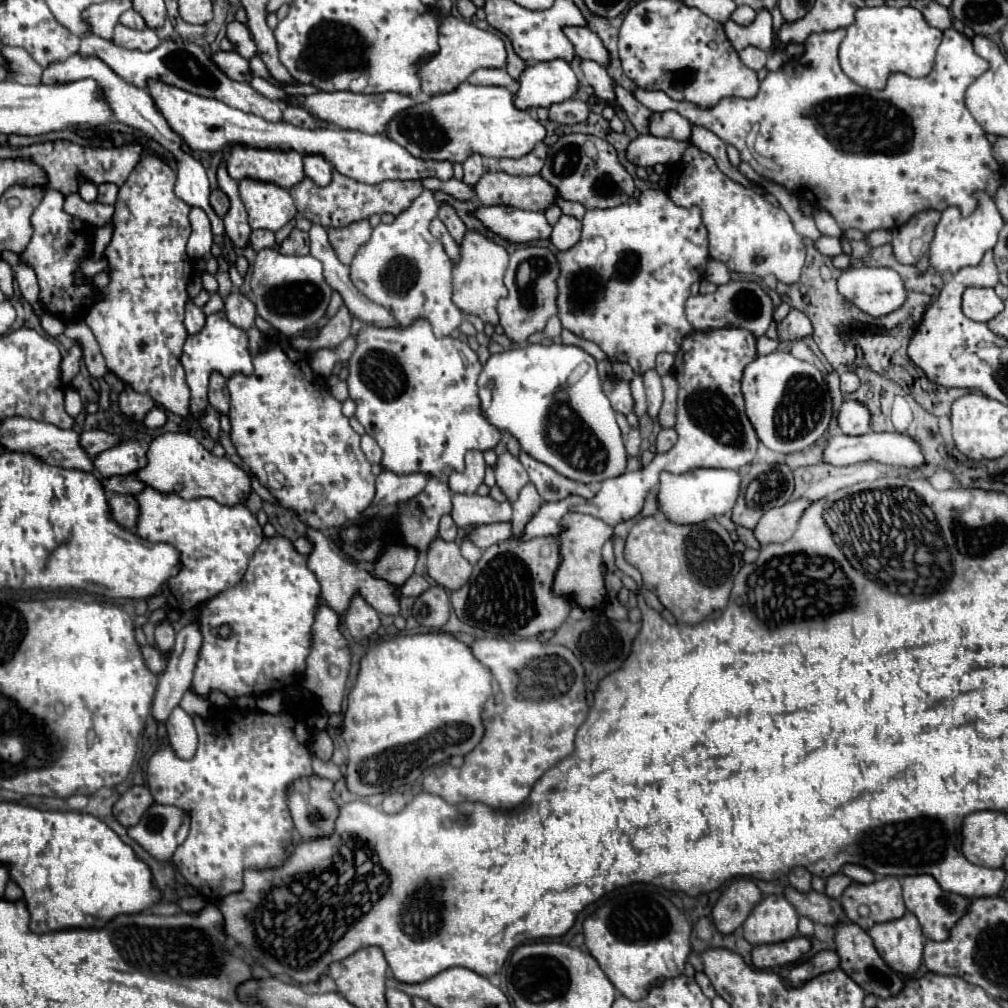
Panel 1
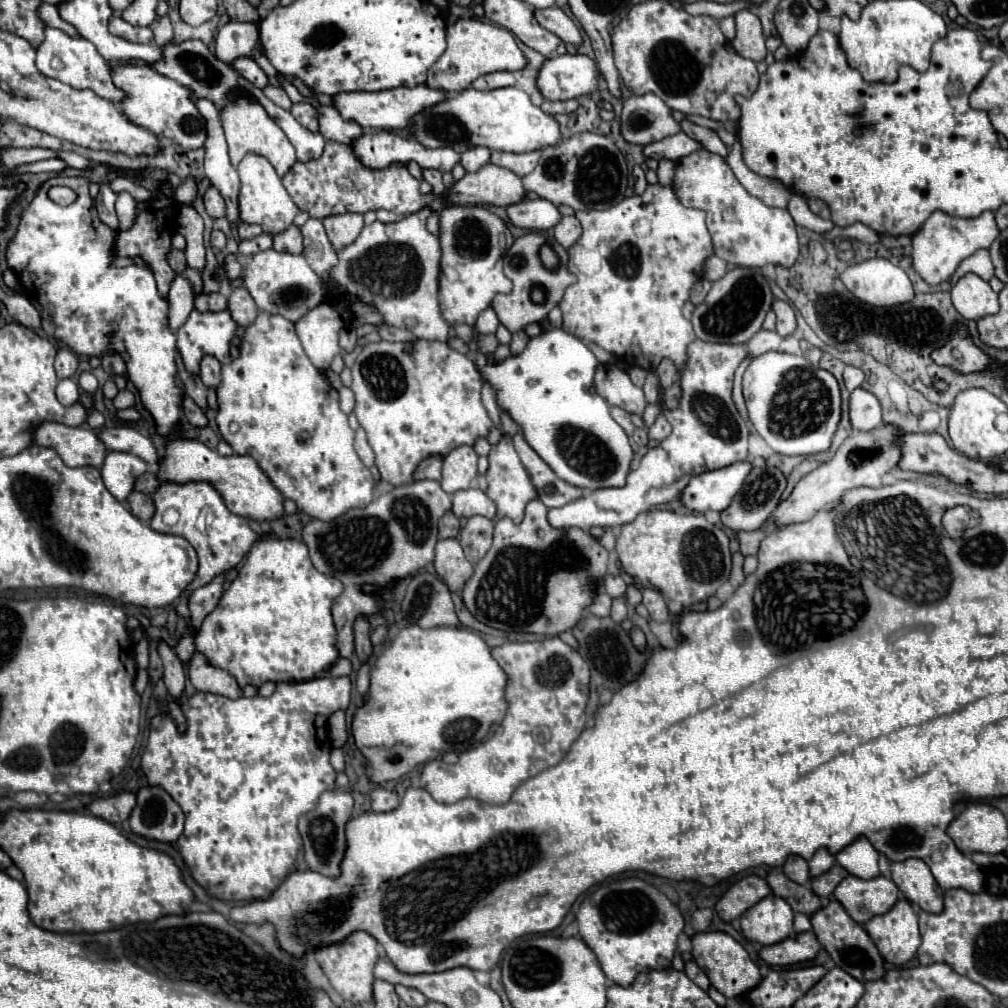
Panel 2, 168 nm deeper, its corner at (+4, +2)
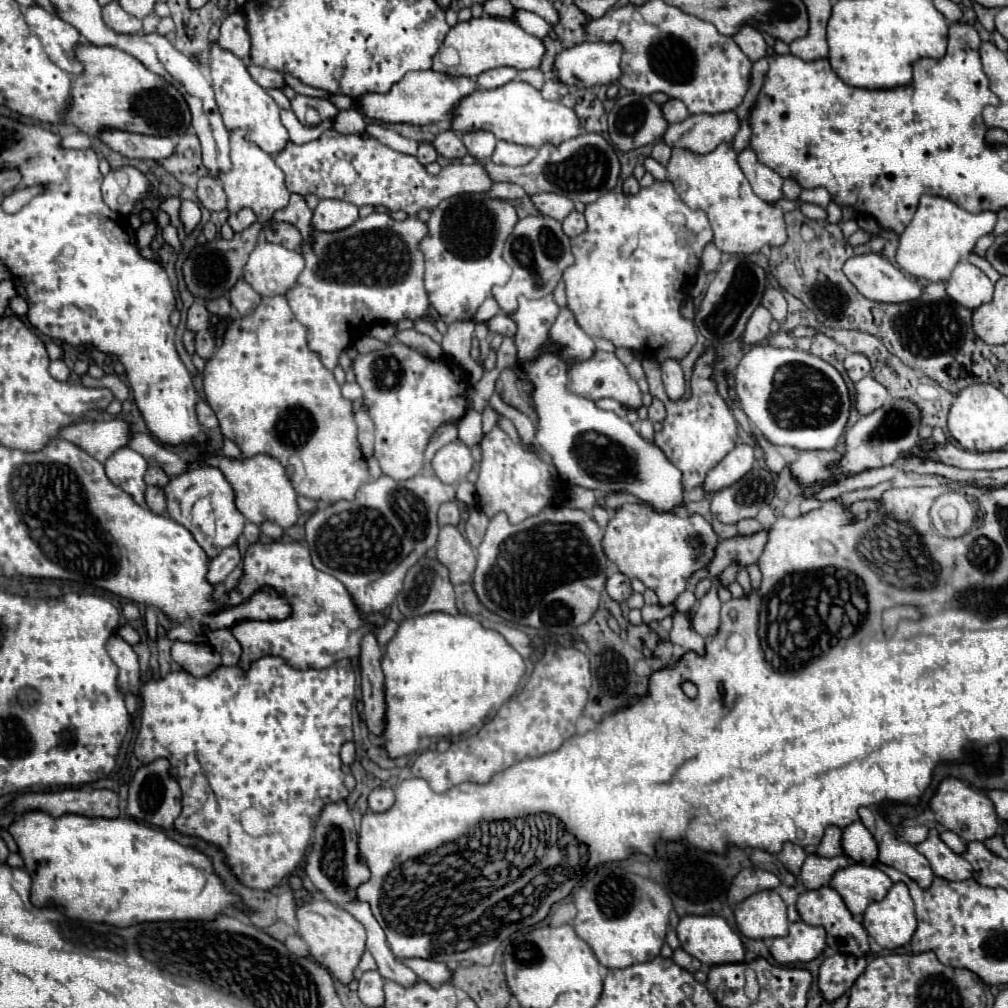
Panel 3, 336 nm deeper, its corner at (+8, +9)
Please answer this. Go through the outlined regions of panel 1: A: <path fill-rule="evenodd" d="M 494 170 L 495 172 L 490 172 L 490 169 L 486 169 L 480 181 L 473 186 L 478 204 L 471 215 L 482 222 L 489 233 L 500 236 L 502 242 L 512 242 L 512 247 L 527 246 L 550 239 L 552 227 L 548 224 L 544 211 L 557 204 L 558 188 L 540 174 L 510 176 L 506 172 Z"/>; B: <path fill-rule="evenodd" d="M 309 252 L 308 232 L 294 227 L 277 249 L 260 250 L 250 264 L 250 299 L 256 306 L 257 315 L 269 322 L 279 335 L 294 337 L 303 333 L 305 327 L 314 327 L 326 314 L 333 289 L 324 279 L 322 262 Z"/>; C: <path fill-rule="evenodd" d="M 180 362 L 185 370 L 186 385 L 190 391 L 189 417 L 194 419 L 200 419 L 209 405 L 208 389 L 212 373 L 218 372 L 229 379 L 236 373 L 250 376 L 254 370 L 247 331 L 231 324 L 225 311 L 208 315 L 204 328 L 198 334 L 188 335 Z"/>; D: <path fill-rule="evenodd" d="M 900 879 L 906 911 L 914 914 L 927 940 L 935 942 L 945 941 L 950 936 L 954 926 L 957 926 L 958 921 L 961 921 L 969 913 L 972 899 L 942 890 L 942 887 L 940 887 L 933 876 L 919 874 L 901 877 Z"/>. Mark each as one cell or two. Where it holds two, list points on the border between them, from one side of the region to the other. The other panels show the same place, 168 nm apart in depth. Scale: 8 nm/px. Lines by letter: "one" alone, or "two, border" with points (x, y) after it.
A: two, border (478, 204), (503, 204), (521, 209), (543, 211)
B: two, border (277, 249), (284, 254), (308, 255)
C: one
D: one

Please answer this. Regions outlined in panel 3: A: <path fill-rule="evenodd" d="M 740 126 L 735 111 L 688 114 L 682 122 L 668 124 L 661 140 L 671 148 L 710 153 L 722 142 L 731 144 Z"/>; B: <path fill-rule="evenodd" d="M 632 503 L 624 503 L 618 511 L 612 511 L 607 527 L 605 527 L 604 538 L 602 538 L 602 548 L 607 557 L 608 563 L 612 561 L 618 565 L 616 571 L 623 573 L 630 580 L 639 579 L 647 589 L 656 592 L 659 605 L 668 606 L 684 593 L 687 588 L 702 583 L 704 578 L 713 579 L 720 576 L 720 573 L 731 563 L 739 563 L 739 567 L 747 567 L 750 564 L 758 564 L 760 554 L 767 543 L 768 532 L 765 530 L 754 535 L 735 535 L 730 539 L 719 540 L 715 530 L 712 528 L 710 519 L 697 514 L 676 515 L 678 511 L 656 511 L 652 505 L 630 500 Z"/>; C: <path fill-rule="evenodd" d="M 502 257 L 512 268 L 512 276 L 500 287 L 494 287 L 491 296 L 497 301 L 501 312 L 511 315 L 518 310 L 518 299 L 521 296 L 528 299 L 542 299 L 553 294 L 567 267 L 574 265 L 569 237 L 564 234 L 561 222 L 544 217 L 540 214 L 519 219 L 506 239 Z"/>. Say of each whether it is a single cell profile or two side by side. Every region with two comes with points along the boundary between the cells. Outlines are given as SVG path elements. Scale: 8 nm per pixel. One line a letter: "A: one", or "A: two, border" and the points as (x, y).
A: one
B: two, border (719, 540), (711, 561), (689, 578), (688, 584), (690, 586)
C: one

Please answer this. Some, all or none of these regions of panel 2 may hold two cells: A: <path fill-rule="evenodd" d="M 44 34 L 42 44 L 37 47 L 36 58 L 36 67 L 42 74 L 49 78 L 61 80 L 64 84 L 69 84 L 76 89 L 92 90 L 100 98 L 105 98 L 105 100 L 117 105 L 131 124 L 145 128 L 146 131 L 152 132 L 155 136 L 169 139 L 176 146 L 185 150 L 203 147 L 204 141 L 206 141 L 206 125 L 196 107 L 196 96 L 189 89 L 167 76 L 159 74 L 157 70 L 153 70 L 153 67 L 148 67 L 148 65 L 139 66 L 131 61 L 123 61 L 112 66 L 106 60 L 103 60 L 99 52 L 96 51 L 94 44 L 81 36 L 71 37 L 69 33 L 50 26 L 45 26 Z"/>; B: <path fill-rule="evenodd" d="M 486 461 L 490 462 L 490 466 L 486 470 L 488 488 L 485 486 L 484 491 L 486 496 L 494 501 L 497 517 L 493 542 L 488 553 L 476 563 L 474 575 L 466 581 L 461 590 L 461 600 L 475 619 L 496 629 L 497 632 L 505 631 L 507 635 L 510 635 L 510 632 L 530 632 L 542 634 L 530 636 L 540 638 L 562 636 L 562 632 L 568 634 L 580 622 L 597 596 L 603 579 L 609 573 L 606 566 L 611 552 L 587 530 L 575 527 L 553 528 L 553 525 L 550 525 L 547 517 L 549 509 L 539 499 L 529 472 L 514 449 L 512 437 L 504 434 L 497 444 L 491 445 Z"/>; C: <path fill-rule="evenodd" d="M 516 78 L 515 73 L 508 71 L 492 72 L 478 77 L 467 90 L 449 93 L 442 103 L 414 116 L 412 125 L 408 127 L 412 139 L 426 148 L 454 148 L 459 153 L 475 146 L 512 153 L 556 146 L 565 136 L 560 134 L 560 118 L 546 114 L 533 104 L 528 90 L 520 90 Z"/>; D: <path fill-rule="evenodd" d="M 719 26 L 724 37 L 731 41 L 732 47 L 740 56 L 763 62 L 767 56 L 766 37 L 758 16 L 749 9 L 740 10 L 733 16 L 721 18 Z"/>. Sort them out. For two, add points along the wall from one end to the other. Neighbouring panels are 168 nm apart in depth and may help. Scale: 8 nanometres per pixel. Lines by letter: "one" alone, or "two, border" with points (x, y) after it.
A: two, border (112, 66), (110, 70), (112, 82), (123, 93), (117, 105)
B: two, border (538, 499), (532, 499), (526, 505), (519, 523), (507, 516), (497, 519)
C: two, border (518, 85), (489, 90), (470, 87)
D: two, border (735, 15), (735, 36), (730, 40)

